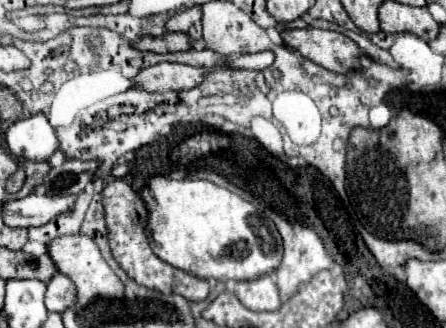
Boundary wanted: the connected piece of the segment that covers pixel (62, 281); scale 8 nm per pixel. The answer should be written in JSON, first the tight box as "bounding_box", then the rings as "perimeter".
{"bounding_box":[44,272,74,312],"perimeter":[[[56,272],[52,280],[46,282],[46,298],[44,304],[50,312],[62,312],[74,304],[74,284],[64,274]]]}

